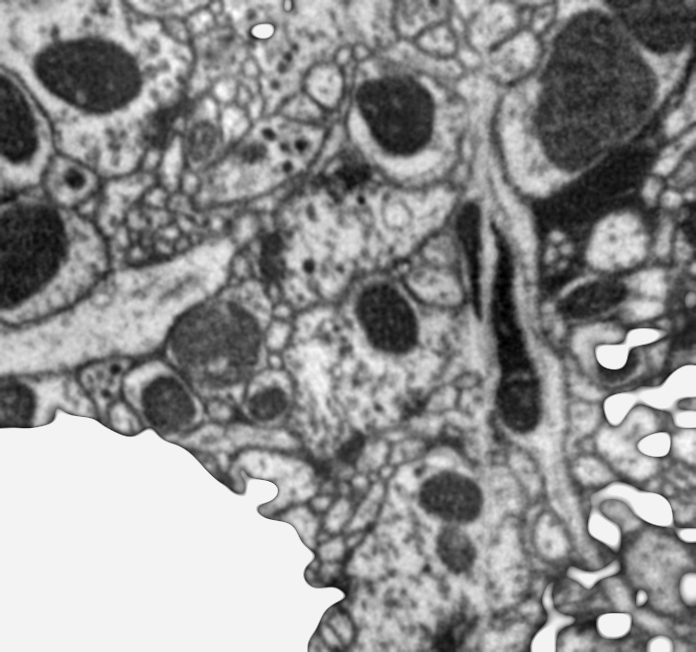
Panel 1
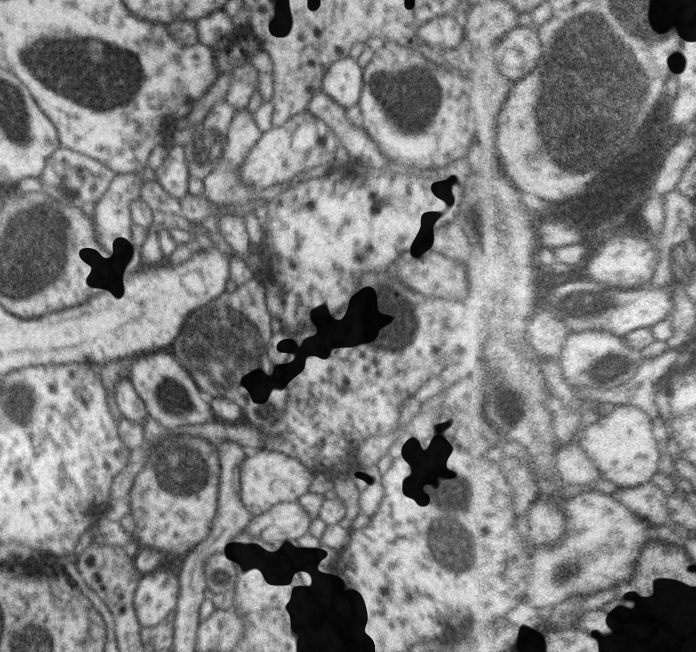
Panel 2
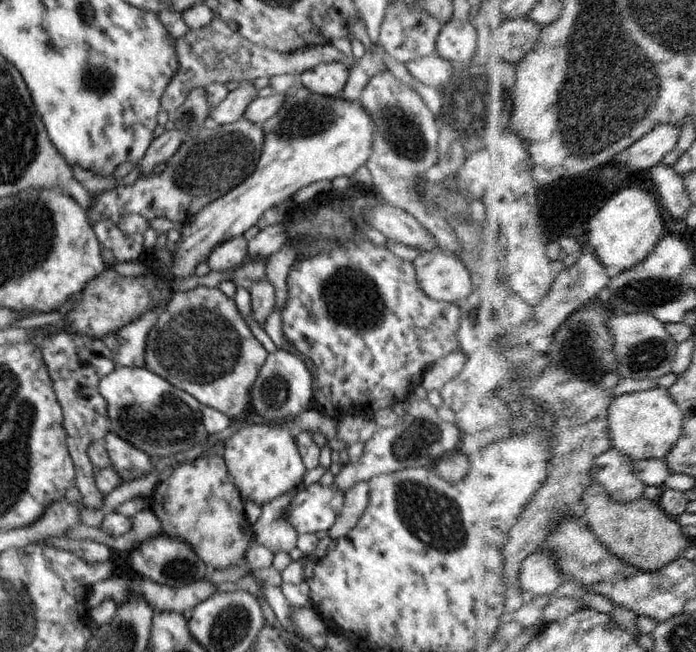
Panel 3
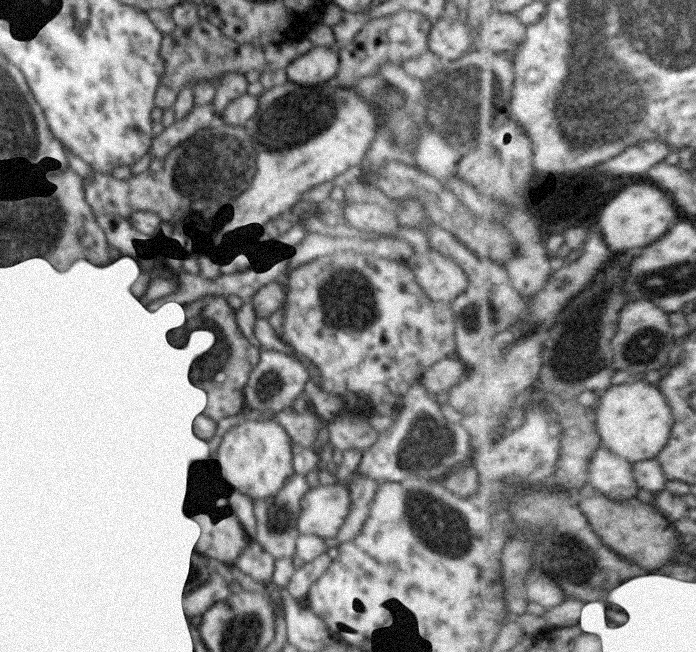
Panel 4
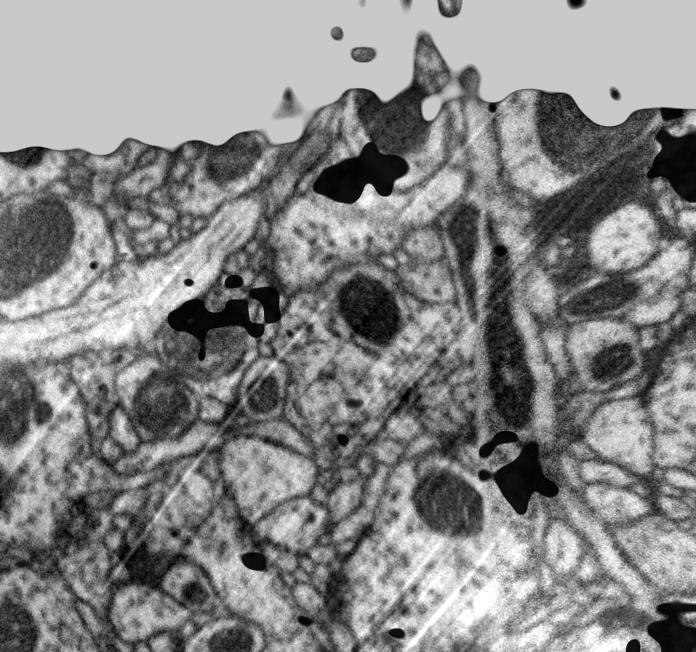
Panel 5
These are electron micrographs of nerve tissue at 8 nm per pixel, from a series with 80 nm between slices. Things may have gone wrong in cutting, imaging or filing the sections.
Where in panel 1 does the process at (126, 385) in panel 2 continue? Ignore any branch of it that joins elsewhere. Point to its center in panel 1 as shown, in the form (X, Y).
(122, 417)

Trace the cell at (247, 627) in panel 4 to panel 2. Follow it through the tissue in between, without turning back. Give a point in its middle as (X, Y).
(223, 631)

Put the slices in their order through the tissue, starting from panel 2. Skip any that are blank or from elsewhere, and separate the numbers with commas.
2, 1, 5, 3, 4

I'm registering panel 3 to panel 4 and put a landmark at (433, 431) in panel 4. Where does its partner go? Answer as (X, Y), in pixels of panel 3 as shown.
(421, 426)

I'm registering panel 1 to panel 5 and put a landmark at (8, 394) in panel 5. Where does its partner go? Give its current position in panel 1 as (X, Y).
(10, 399)

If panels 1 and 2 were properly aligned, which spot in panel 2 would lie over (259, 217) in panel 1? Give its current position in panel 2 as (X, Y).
(257, 220)

